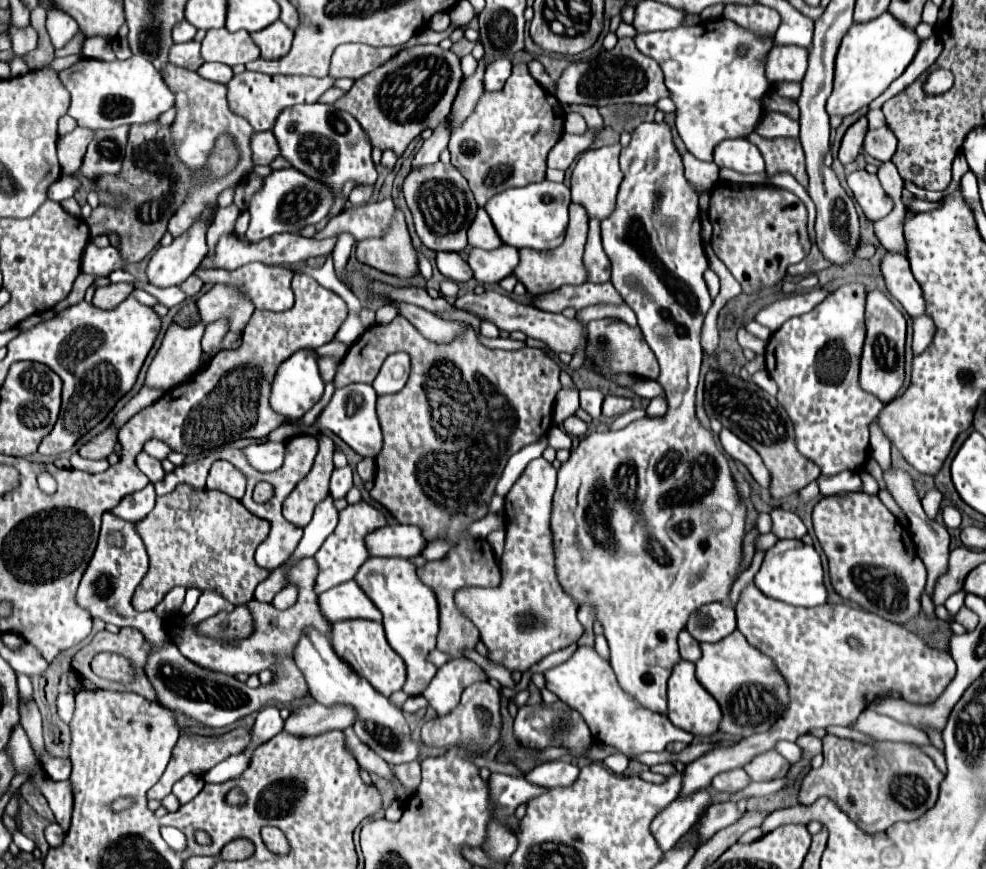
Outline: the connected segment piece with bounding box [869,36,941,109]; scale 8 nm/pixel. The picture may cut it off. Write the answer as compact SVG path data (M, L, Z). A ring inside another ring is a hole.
M931 36L927 40L921 40L921 48L917 50L917 56L915 60L911 60L911 64L905 68L905 72L895 80L891 82L891 86L877 98L869 104L869 109L881 109L883 102L893 98L895 94L899 94L903 88L907 88L921 72L925 72L935 60L937 56L941 54L941 40L937 36Z

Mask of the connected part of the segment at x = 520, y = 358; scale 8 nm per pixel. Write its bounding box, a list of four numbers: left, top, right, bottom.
[333,316,561,658]

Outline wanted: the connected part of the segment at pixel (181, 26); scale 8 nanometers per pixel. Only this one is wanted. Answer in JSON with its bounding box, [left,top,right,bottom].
[171,20,197,42]

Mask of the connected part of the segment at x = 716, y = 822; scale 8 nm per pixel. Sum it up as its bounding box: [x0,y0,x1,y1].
[697,802,745,846]

